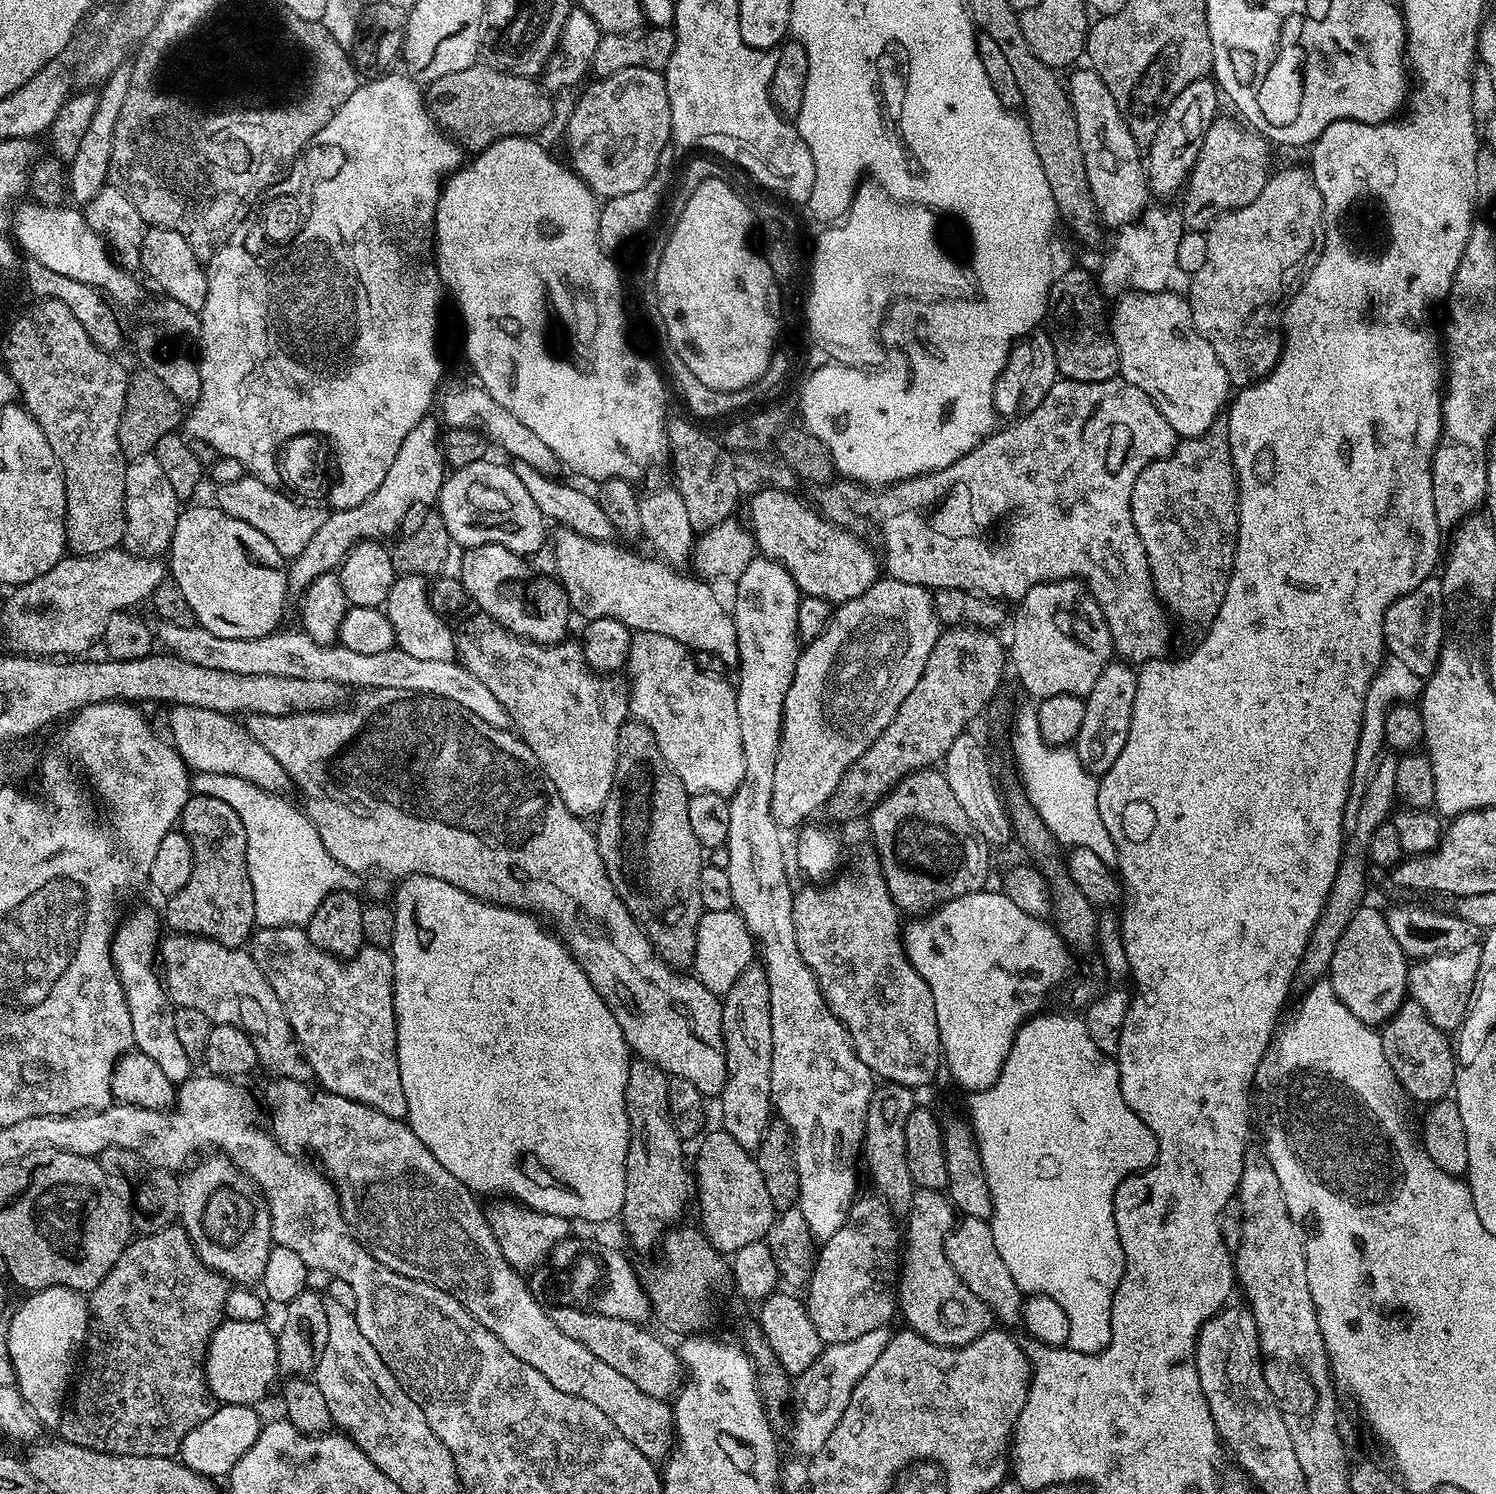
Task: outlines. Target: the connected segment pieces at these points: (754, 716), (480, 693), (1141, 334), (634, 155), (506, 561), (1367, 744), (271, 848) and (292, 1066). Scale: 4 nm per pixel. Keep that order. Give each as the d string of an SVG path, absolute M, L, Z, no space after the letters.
M757 555L742 570L734 582L736 601L730 604L732 621L738 634L738 669L740 684L735 685L738 702L738 730L742 730L742 758L744 773L735 794L730 797L730 834L728 877L732 906L752 931L755 943L764 952L773 952L776 957L766 964L770 998L770 1026L773 1030L773 1065L770 1071L770 1090L775 1115L786 1122L792 1132L792 1145L796 1155L800 1198L798 1207L806 1226L813 1237L827 1238L834 1235L843 1224L848 1223L848 1211L857 1199L856 1160L861 1159L864 1143L866 1110L870 1106L874 1077L872 1071L858 1058L852 1040L844 1024L830 1010L820 991L816 976L800 957L798 938L794 934L792 897L794 888L788 885L788 868L784 865L784 844L780 841L781 825L772 813L774 794L774 764L778 762L778 746L782 730L782 714L786 702L786 690L794 678L796 663L802 651L798 635L798 606L802 599L794 578L776 560Z
M161 623L158 628L158 640L165 644L167 651L173 656L182 658L186 662L194 662L194 666L206 666L206 670L226 670L226 674L274 674L286 678L314 678L315 680L330 680L341 686L350 684L354 690L367 690L370 688L385 688L386 690L402 690L409 694L421 696L437 696L446 698L450 702L458 702L458 706L466 706L470 714L478 714L482 722L486 722L495 728L507 729L510 721L502 702L490 694L490 689L479 678L474 678L470 670L466 670L463 664L455 659L437 662L427 658L413 658L406 654L406 650L393 647L390 650L382 650L382 654L358 654L358 650L345 648L343 644L319 644L314 642L302 630L296 632L284 632L277 630L262 638L218 638L218 634L210 634L210 630L200 627L199 624L190 626L178 626L177 624Z
M1129 290L1115 301L1110 331L1118 346L1119 375L1126 382L1138 386L1158 406L1158 410L1170 422L1177 437L1200 436L1225 411L1230 400L1228 375L1214 354L1214 346L1194 326L1192 311L1187 299L1173 290L1163 292L1137 292Z
M649 68L622 70L613 76L596 78L591 82L593 84L581 94L580 101L573 106L568 116L567 159L572 171L597 197L611 198L630 194L630 190L646 186L649 178L656 173L658 158L672 140L670 98L666 94L666 82L661 73Z
M483 544L477 548L464 548L462 554L464 554L464 557L460 560L460 572L458 572L458 579L467 592L467 599L471 601L472 604L473 602L476 603L477 605L475 607L479 609L479 611L485 612L490 618L494 618L505 630L507 630L507 632L513 632L515 636L521 636L523 640L533 640L535 644L559 644L569 635L568 616L570 617L570 609L568 607L568 596L564 593L564 589L557 583L552 582L552 584L542 585L540 588L540 601L537 602L536 608L531 608L531 606L528 605L528 600L524 597L524 575L528 572L527 566L524 565L527 564L525 557L514 554L510 550L506 550L506 546L498 546L497 544Z
M1389 655L1381 664L1376 677L1370 682L1366 690L1366 702L1364 703L1364 717L1362 718L1362 730L1358 734L1358 754L1354 758L1354 774L1352 775L1352 789L1348 795L1348 812L1356 813L1360 808L1360 799L1366 790L1366 782L1372 773L1372 767L1376 765L1377 756L1381 755L1385 747L1384 723L1388 709L1401 703L1412 702L1419 697L1424 690L1424 680L1418 674L1400 662L1398 658Z
M196 772L191 777L190 788L195 795L209 796L210 798L220 798L222 802L226 802L234 810L234 814L238 814L238 818L242 820L242 826L246 830L246 862L248 863L248 873L250 874L250 882L254 886L254 914L256 922L260 928L278 928L281 926L304 926L307 925L308 919L314 914L314 910L318 910L318 906L332 892L348 890L353 887L353 873L347 868L341 866L334 858L330 858L330 854L322 846L322 838L318 834L316 827L312 825L311 820L304 815L303 811L296 809L286 800L283 800L283 795L273 794L266 791L264 788L254 786L250 782L246 782L242 778L234 778L230 774L214 774L213 772Z
M185 932L168 934L161 939L158 945L158 960L162 965L162 979L166 989L166 996L176 1008L193 1008L194 1010L202 1010L202 1014L206 1014L206 1018L210 1018L213 1024L229 1024L238 1030L242 1030L250 1038L250 1042L256 1051L256 1059L261 1069L272 1067L276 1071L275 1075L280 1078L291 1078L301 1082L307 1081L310 1076L310 1069L303 1057L298 1054L298 1045L292 1034L292 1027L284 1013L284 1004L278 1002L278 994L274 994L274 986L270 986L270 982L266 982L266 978L262 974L262 970L258 970L258 966L254 962L251 951L245 950L243 947L227 948L213 940L207 940L204 936L188 936Z

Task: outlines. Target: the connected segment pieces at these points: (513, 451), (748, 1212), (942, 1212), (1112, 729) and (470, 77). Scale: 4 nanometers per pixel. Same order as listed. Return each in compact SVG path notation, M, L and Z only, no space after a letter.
M471 382L472 384L456 384L453 388L448 388L439 393L438 406L440 402L439 419L443 421L447 427L452 430L476 430L483 432L489 441L492 440L500 448L505 448L509 452L509 457L512 460L521 460L530 466L534 466L534 470L548 474L553 470L552 467L557 467L558 461L556 456L550 450L550 446L546 446L546 442L542 442L542 438L538 438L538 434L534 434L534 430L528 429L522 422L518 422L518 418L514 418L514 414L510 414L510 410L506 410L498 402L494 402L494 398L490 398L490 394L486 389L480 387L479 383Z
M723 1130L703 1133L699 1141L694 1164L694 1190L700 1194L699 1227L713 1246L722 1254L731 1254L767 1237L778 1209L772 1203L766 1182L762 1182L762 1170L758 1170L756 1157L743 1149Z
M917 1187L913 1191L912 1204L907 1213L908 1226L904 1229L904 1243L898 1276L897 1305L909 1329L915 1330L932 1343L944 1346L962 1346L991 1329L996 1317L976 1294L960 1278L946 1258L944 1240L956 1224L956 1209L951 1200L936 1188Z
M1110 662L1098 674L1098 682L1094 682L1094 690L1090 690L1085 699L1086 718L1082 718L1082 730L1078 730L1074 747L1082 766L1087 772L1099 778L1122 754L1122 746L1126 746L1126 734L1130 730L1130 718L1136 693L1136 672L1127 663Z
M477 62L466 70L454 70L454 74L446 74L446 78L433 80L426 88L428 113L433 120L447 132L461 149L475 154L489 148L496 140L507 136L535 137L552 120L552 104L548 100L543 87L533 77L515 76L502 70L494 70L489 64Z

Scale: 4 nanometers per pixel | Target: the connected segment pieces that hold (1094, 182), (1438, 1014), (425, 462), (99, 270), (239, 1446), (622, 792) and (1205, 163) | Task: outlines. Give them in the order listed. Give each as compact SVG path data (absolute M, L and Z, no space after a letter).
M1091 66L1080 67L1073 67L1067 73L1066 91L1078 126L1082 158L1086 162L1086 178L1096 203L1096 215L1107 227L1109 224L1109 229L1115 230L1124 224L1136 223L1149 207L1146 164L1142 159L1141 145L1136 143L1134 134L1130 134L1118 110L1118 102L1114 102L1114 94L1110 94L1106 82L1102 82Z
M1479 943L1462 946L1457 952L1439 952L1436 956L1417 959L1408 970L1408 996L1426 1010L1430 1022L1445 1030L1459 1029L1468 1012L1468 999L1480 965Z
M419 420L414 430L406 434L402 446L398 446L394 462L390 462L390 470L386 470L386 478L382 478L382 486L378 486L378 490L374 490L374 494L370 494L366 502L353 508L328 512L326 522L318 526L306 550L302 550L302 554L298 554L288 564L288 586L293 593L303 593L304 587L314 582L314 578L327 572L336 572L344 561L344 555L360 541L380 542L385 539L383 536L395 537L401 531L400 523L407 518L411 508L416 508L419 504L432 506L439 501L446 475L446 457L442 447L441 425L433 420Z
M21 203L14 212L14 240L27 259L42 262L42 266L54 270L54 274L66 274L66 278L74 278L74 282L86 282L86 286L98 289L113 305L128 308L139 302L140 284L132 277L135 275L114 262L108 245L90 230L79 207L51 208L45 204L27 203Z
M226 1404L217 1407L216 1412L206 1418L206 1422L194 1426L194 1430L190 1430L190 1434L186 1434L186 1438L180 1443L180 1463L209 1478L227 1477L238 1458L242 1458L242 1454L246 1454L246 1450L250 1450L250 1446L254 1446L258 1438L262 1419L260 1420L256 1411L255 1407L247 1404Z
M635 718L625 722L618 734L612 789L594 820L598 855L626 910L630 910L633 920L648 935L656 953L677 970L687 969L692 964L696 927L705 913L702 897L698 894L698 874L704 869L706 852L700 847L698 838L694 838L690 826L689 795L678 774L674 774L666 758L662 758L662 750L658 750L651 730Z
M1217 115L1212 125L1206 130L1206 138L1202 138L1202 150L1198 150L1198 158L1188 176L1183 193L1182 215L1189 229L1207 230L1212 224L1228 212L1246 206L1262 194L1262 186L1266 186L1274 165L1268 157L1270 142L1261 136L1255 128L1249 128L1239 119Z

